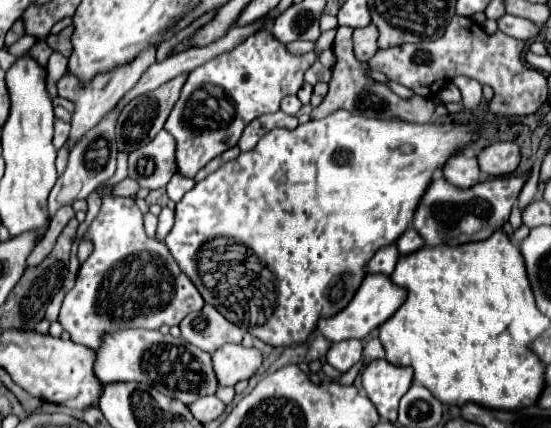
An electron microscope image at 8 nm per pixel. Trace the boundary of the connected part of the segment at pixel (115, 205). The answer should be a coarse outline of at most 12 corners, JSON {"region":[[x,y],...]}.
{"region":[[136,202],[102,208],[58,322],[72,340],[176,326],[204,306]]}

